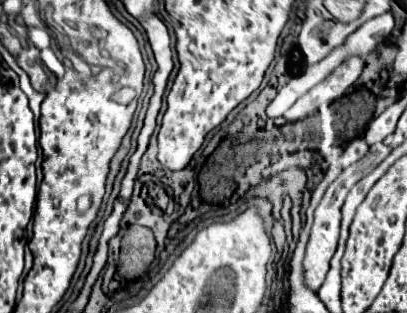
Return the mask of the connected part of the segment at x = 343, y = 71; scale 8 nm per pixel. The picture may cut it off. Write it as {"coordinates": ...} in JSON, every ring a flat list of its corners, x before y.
{"coordinates":[[357,56,345,58,325,80,321,80,317,86,313,86,303,98,299,98,287,112,285,120,287,122,297,122,303,118,312,115,318,110,326,110,327,106,333,103,333,100,341,98,349,86,359,78,363,70,363,60]]}

